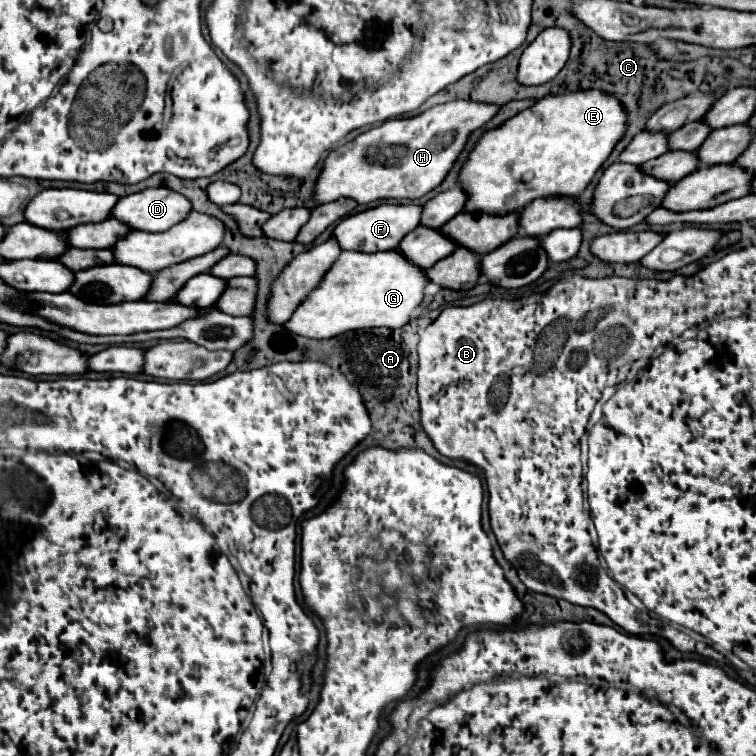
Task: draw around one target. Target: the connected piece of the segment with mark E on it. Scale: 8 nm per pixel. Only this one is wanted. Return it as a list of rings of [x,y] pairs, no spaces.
[[[577,90],[563,92],[549,98],[537,100],[531,108],[519,112],[503,126],[483,134],[477,146],[471,150],[469,160],[465,162],[459,184],[469,194],[465,210],[469,212],[489,212],[489,214],[505,214],[513,210],[523,210],[535,198],[545,198],[553,194],[579,196],[591,184],[593,176],[601,168],[601,164],[609,158],[617,142],[627,132],[627,108],[609,92],[601,90]]]

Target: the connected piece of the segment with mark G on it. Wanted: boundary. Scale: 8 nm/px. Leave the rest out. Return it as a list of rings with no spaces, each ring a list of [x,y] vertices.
[[[345,250],[337,258],[337,264],[325,274],[325,280],[307,296],[307,300],[293,312],[285,324],[299,336],[329,338],[347,330],[365,328],[401,328],[413,320],[415,310],[425,298],[425,286],[429,284],[427,270],[413,264],[401,250],[385,252],[357,252]]]

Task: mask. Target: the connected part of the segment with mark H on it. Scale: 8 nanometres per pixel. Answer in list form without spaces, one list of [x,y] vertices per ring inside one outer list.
[[[469,98],[433,106],[413,118],[387,120],[381,126],[359,134],[353,142],[329,152],[317,180],[315,200],[325,204],[345,196],[357,200],[359,204],[369,204],[389,198],[421,198],[445,180],[465,150],[469,136],[495,118],[497,112],[497,104]]]

